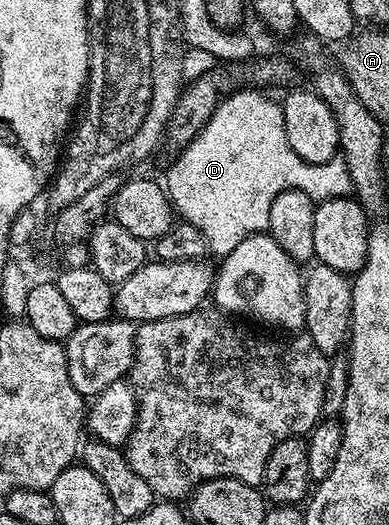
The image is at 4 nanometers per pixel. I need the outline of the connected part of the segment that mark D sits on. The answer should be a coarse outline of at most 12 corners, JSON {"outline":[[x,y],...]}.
{"outline":[[261,90],[226,95],[165,181],[221,258],[294,188],[349,196],[344,156],[309,164]]}

